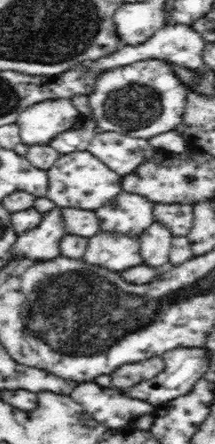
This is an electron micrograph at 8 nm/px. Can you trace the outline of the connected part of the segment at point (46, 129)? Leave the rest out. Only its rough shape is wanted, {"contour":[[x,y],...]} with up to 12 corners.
{"contour":[[44,100],[18,115],[21,142],[48,145],[81,114],[71,100]]}

